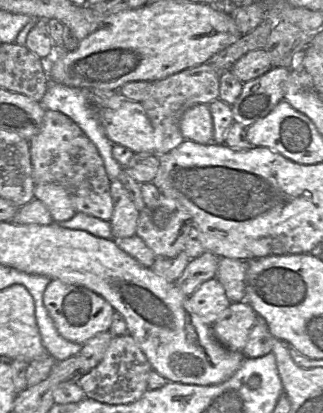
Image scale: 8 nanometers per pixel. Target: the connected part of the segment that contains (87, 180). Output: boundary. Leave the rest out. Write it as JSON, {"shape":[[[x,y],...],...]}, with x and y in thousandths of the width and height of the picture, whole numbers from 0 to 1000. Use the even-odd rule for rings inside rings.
{"shape":[[[139,266],[121,320],[90,339],[105,446],[167,443],[211,467],[235,513],[337,535],[350,521],[341,433],[294,349],[211,281]]]}

